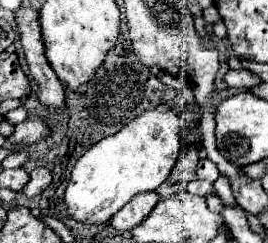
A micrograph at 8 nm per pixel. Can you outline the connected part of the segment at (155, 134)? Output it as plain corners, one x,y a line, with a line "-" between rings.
156,107
128,123
112,137
92,145
74,165
72,177
64,191
64,203
70,219
88,225
106,223
132,197
156,191
170,175
182,147
182,117
174,109

